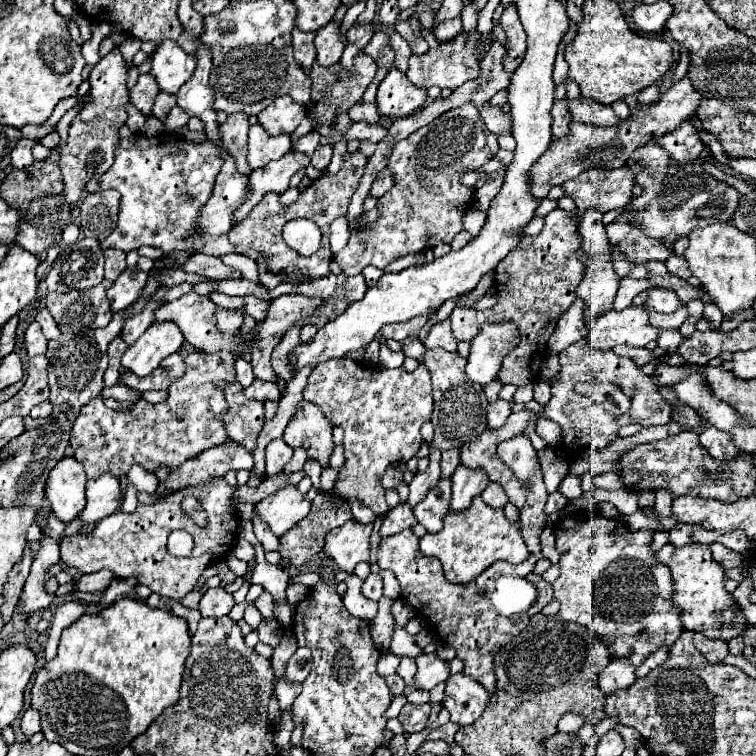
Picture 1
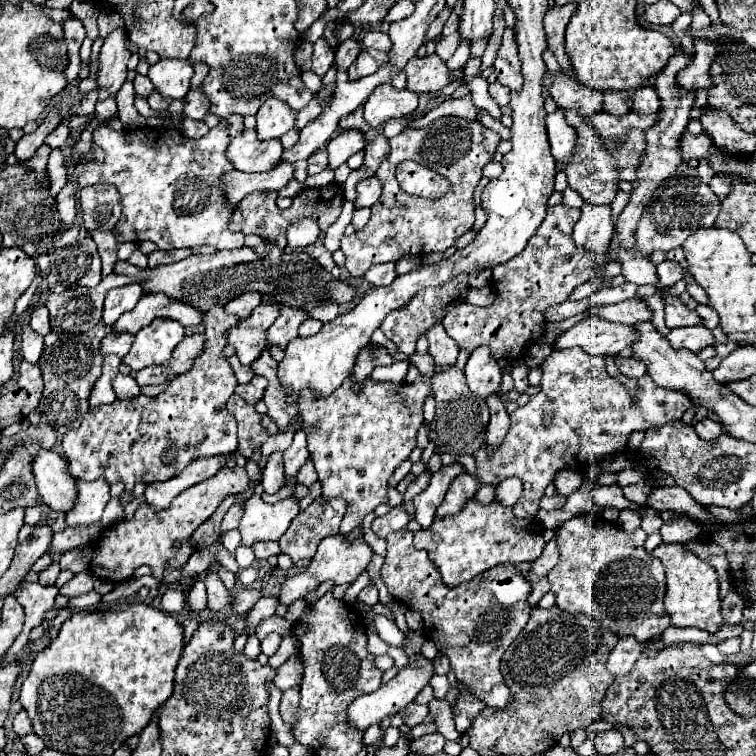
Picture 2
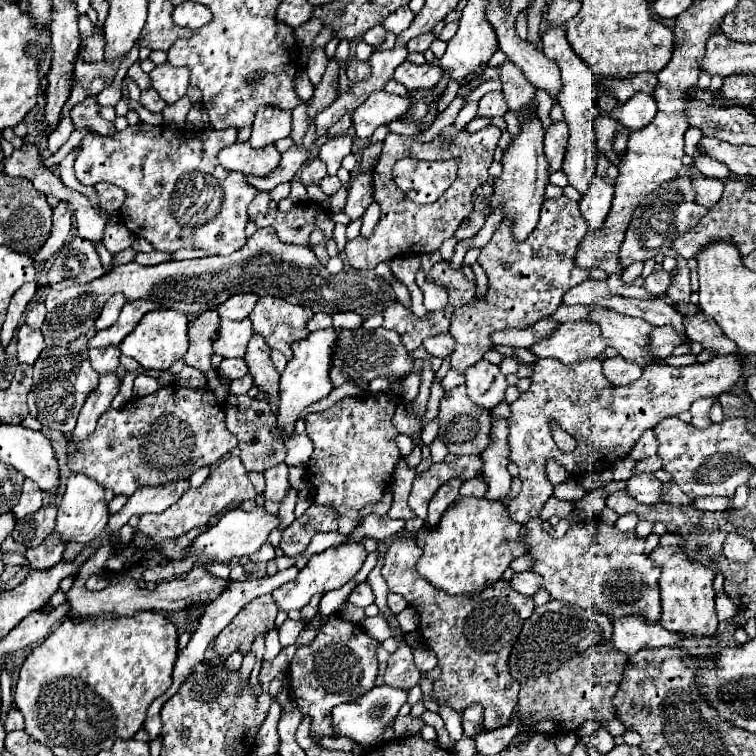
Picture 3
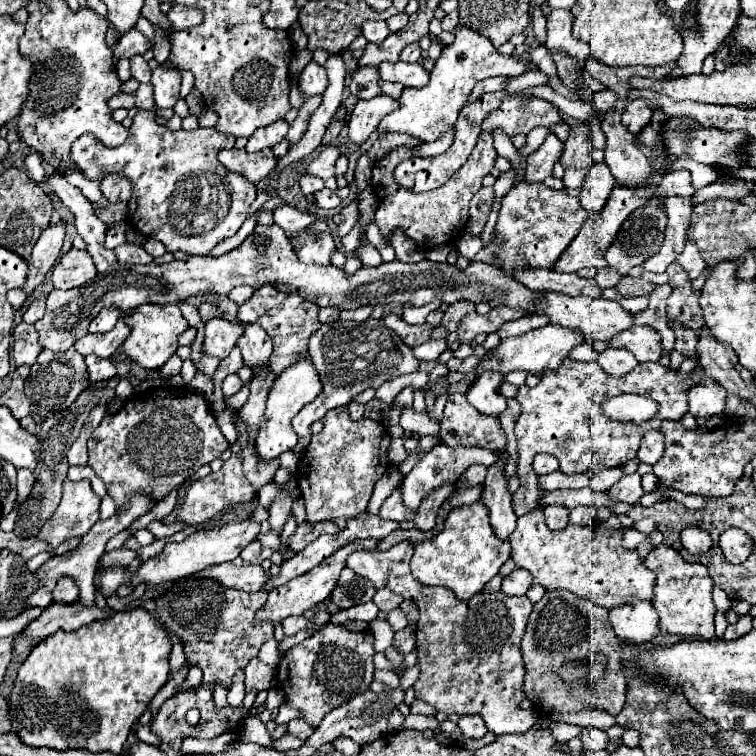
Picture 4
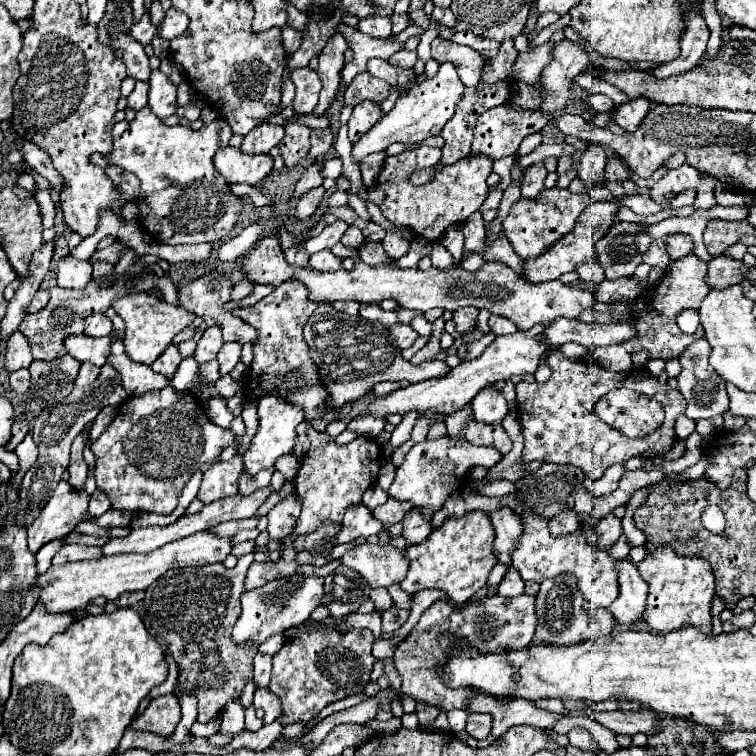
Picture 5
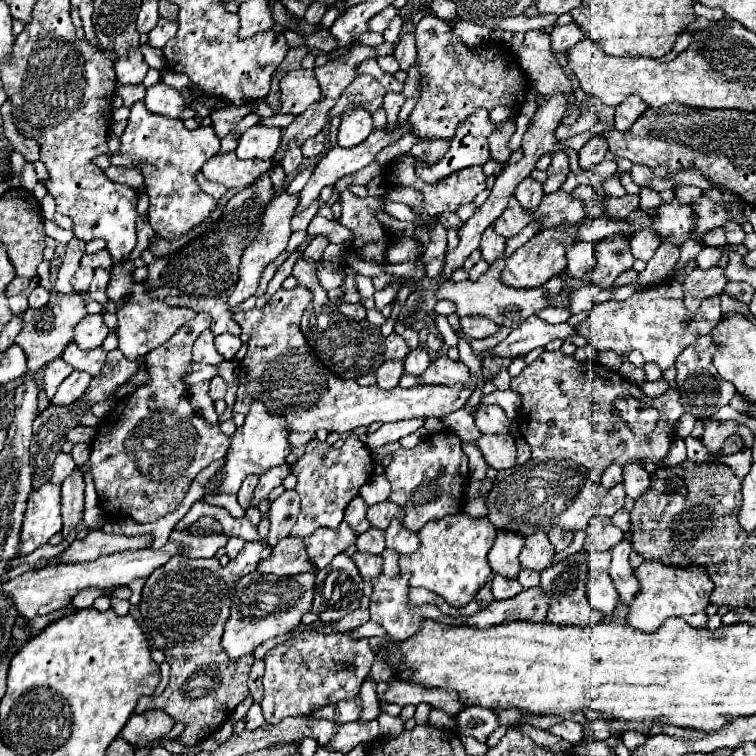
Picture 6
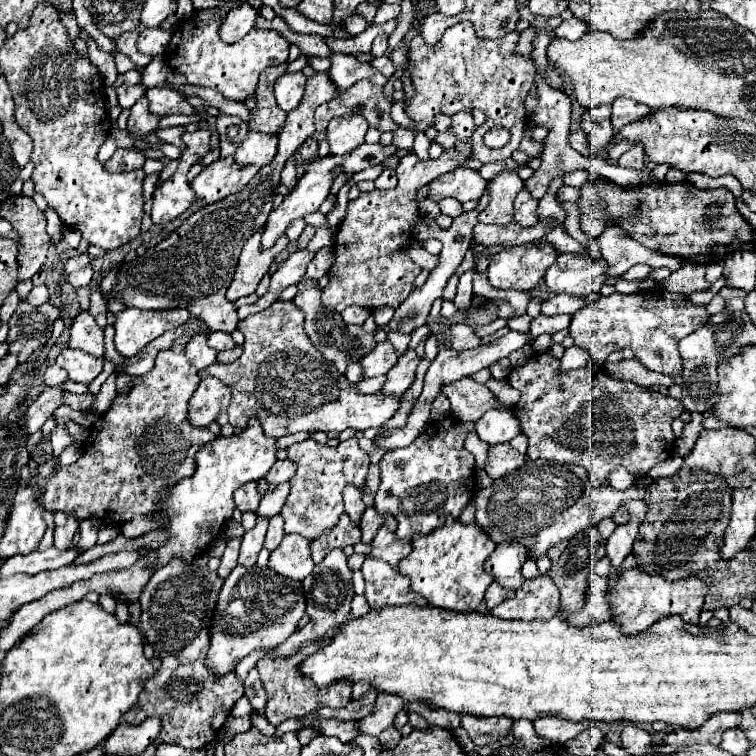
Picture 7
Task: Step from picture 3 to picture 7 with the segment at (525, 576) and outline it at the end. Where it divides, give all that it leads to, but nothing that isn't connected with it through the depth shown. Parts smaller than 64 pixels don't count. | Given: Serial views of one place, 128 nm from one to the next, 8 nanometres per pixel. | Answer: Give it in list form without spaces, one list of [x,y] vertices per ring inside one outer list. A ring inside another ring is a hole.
[[[494,582],[494,584],[488,588],[486,598],[484,598],[484,602],[486,602],[486,612],[490,614],[492,608],[500,606],[504,600],[510,600],[512,596],[514,596],[512,590],[506,590],[506,588],[502,588],[498,582]]]

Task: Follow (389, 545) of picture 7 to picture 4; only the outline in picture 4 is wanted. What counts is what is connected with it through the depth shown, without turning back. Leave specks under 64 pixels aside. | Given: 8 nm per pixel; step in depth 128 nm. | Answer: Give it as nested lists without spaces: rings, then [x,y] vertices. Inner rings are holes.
[[[444,484],[434,494],[430,494],[428,498],[422,500],[420,508],[416,510],[416,518],[414,518],[414,524],[418,530],[430,532],[436,526],[436,514],[440,510],[440,506],[444,504],[444,500],[452,494],[452,490],[454,490],[452,484]]]

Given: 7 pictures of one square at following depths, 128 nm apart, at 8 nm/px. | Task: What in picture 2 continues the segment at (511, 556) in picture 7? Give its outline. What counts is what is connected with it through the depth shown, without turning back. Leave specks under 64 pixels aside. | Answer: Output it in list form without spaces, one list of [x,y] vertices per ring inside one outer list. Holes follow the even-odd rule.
[[[496,394],[490,396],[486,402],[488,402],[488,408],[490,408],[490,424],[488,424],[488,430],[486,430],[486,446],[492,454],[502,444],[502,440],[508,432],[510,420],[508,420],[508,412],[504,410],[504,406],[502,406],[502,402]]]

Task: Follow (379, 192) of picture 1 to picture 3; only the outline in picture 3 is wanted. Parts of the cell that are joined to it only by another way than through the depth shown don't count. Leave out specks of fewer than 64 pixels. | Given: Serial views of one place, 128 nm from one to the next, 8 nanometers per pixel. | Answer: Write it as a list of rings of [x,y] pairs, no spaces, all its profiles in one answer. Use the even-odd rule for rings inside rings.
[[[366,172],[366,174],[358,174],[348,190],[348,202],[346,202],[346,208],[344,208],[344,214],[350,218],[350,222],[358,220],[366,206],[374,200],[374,188],[372,188],[372,176]]]

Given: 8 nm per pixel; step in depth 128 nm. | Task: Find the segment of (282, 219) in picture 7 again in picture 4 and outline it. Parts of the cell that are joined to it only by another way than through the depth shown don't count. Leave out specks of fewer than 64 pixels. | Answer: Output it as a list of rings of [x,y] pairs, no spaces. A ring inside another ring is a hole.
[[[468,28],[458,30],[456,40],[442,50],[442,56],[436,60],[434,70],[430,72],[428,86],[416,90],[416,88],[404,88],[400,96],[400,106],[386,114],[382,122],[378,124],[378,132],[382,134],[410,134],[420,142],[436,142],[444,132],[448,132],[458,118],[460,108],[466,104],[472,88],[476,82],[490,78],[490,76],[520,76],[526,72],[526,62],[514,56],[500,54],[492,42]]]

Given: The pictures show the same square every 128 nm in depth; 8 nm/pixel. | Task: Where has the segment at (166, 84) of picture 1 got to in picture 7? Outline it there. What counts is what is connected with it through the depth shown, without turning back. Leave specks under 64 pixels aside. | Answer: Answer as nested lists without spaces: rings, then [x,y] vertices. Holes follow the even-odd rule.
[[[150,88],[146,90],[148,96],[148,108],[152,114],[156,116],[170,116],[170,114],[186,114],[186,116],[196,116],[200,120],[204,120],[204,112],[196,112],[190,102],[186,100],[184,94],[170,90],[170,88]]]

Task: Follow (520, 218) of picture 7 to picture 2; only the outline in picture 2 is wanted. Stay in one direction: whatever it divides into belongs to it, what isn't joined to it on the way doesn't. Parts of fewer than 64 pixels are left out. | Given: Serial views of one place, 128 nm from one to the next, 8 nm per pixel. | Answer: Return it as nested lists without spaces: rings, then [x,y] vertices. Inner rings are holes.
[[[560,108],[554,114],[546,116],[546,128],[552,156],[560,164],[562,158],[566,158],[576,144],[576,130],[566,122],[564,112]]]

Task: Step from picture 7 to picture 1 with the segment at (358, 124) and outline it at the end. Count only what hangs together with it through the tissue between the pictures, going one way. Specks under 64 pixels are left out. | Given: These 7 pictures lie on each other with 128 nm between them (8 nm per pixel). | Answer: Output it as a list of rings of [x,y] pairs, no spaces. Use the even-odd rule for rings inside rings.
[[[392,68],[380,82],[376,92],[376,104],[380,116],[404,118],[418,112],[426,102],[426,90],[416,88],[404,72]]]

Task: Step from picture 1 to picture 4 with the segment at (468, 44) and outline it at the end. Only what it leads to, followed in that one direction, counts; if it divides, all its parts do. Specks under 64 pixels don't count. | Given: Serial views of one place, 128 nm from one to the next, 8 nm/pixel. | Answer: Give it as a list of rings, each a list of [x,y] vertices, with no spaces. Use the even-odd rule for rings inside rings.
[[[384,62],[378,66],[380,78],[388,82],[400,82],[410,88],[424,88],[430,80],[428,72],[422,68],[422,64],[408,64],[408,62]]]

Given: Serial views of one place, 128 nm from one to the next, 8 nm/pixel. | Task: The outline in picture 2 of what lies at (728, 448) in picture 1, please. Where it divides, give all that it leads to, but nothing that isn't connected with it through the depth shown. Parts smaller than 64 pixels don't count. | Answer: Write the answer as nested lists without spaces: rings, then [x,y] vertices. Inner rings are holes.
[[[704,418],[704,420],[700,420],[700,422],[694,424],[694,430],[696,430],[696,434],[698,434],[700,438],[712,440],[712,438],[718,438],[718,436],[720,436],[722,426],[720,426],[718,422],[710,420],[710,418]]]

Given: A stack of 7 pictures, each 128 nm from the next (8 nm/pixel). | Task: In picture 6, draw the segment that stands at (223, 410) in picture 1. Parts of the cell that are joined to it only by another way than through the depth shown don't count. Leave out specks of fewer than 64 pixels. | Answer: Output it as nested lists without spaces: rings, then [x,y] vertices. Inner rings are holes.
[[[198,314],[194,320],[184,324],[168,344],[162,344],[160,348],[154,348],[145,356],[145,364],[149,375],[146,384],[140,384],[134,394],[124,396],[118,400],[116,410],[108,418],[104,418],[98,426],[96,438],[92,440],[92,454],[84,466],[80,466],[82,474],[88,474],[94,478],[96,494],[100,508],[110,518],[122,518],[128,516],[140,524],[156,522],[158,518],[164,518],[166,514],[174,512],[182,498],[186,496],[192,480],[200,470],[204,470],[214,460],[220,460],[224,452],[228,450],[228,436],[220,432],[218,426],[210,426],[200,414],[196,414],[190,406],[188,398],[188,386],[184,382],[184,370],[190,368],[192,358],[192,346],[194,340],[210,326],[208,314]]]

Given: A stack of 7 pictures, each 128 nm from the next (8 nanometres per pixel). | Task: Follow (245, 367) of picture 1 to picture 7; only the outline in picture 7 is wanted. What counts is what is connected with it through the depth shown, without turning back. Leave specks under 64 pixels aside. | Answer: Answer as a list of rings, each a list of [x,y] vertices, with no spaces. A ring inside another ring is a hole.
[[[212,332],[208,336],[208,346],[214,348],[214,350],[218,350],[218,352],[220,350],[230,350],[230,348],[234,348],[234,340],[226,332]]]

